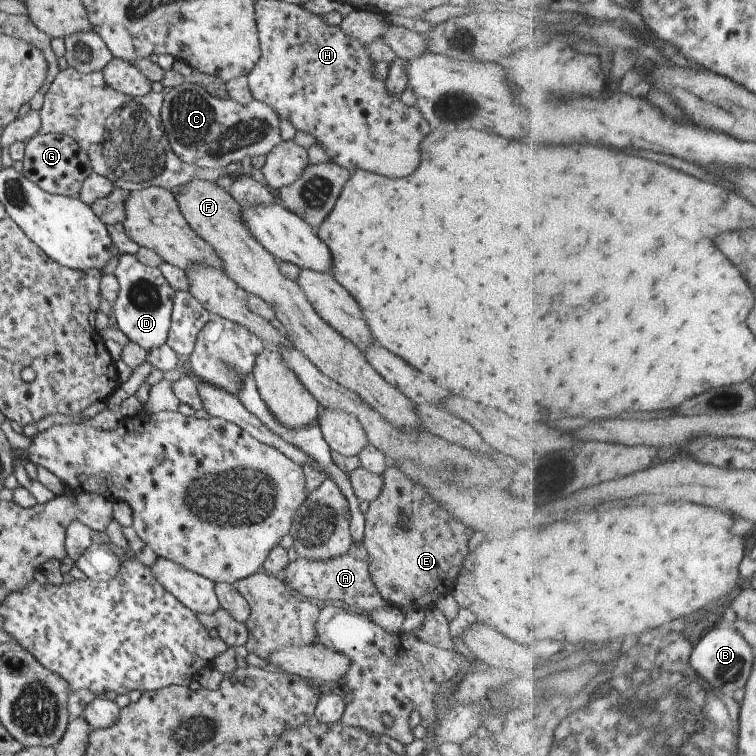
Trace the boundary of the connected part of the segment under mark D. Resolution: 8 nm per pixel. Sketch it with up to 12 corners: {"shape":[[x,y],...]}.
{"shape":[[118,256],[116,327],[165,344],[174,290],[157,267]]}

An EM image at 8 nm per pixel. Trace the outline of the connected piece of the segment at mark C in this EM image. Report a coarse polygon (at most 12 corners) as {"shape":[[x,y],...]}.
{"shape":[[165,88],[160,121],[185,164],[222,168],[279,144],[266,104]]}

